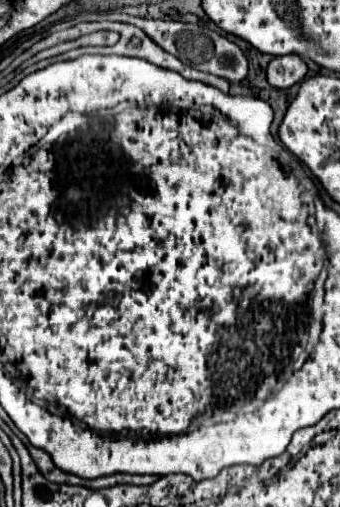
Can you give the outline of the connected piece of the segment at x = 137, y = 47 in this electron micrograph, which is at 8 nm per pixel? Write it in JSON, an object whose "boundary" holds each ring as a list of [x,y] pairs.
{"boundary":[[[80,22],[80,24],[78,24],[78,26],[74,26],[74,28],[68,28],[68,30],[62,30],[62,32],[50,34],[50,36],[46,36],[44,40],[40,40],[38,44],[34,44],[28,52],[24,52],[24,60],[26,60],[26,58],[30,58],[30,56],[34,56],[34,54],[38,54],[40,50],[46,50],[46,48],[50,48],[50,46],[56,46],[58,42],[74,40],[74,38],[78,38],[78,36],[84,36],[84,34],[90,34],[90,32],[98,32],[98,30],[114,30],[114,32],[118,32],[118,34],[120,34],[120,54],[124,54],[124,56],[144,58],[144,60],[148,60],[148,62],[156,64],[156,66],[162,66],[162,68],[168,68],[168,70],[178,72],[178,74],[182,74],[182,76],[184,76],[184,78],[188,78],[188,80],[198,80],[198,82],[204,82],[204,84],[216,86],[216,88],[218,88],[218,90],[222,90],[222,92],[228,92],[228,88],[230,88],[228,80],[224,80],[224,78],[220,78],[220,76],[214,76],[214,74],[204,74],[204,72],[194,70],[194,68],[190,68],[190,66],[184,66],[180,60],[172,58],[172,54],[168,54],[168,52],[160,50],[160,46],[156,46],[156,42],[152,42],[152,38],[148,38],[148,34],[144,34],[140,28],[136,28],[136,26],[128,26],[128,24],[124,24],[124,22]]]}

